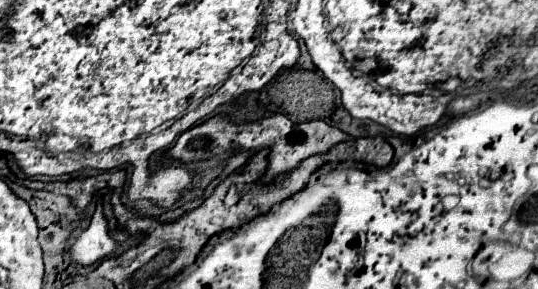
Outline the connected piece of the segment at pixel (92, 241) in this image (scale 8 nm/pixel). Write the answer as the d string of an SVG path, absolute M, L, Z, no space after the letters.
M97 206L91 224L83 230L73 246L73 262L75 266L91 266L93 262L115 252L119 244L107 234L107 220L103 218L103 208Z

